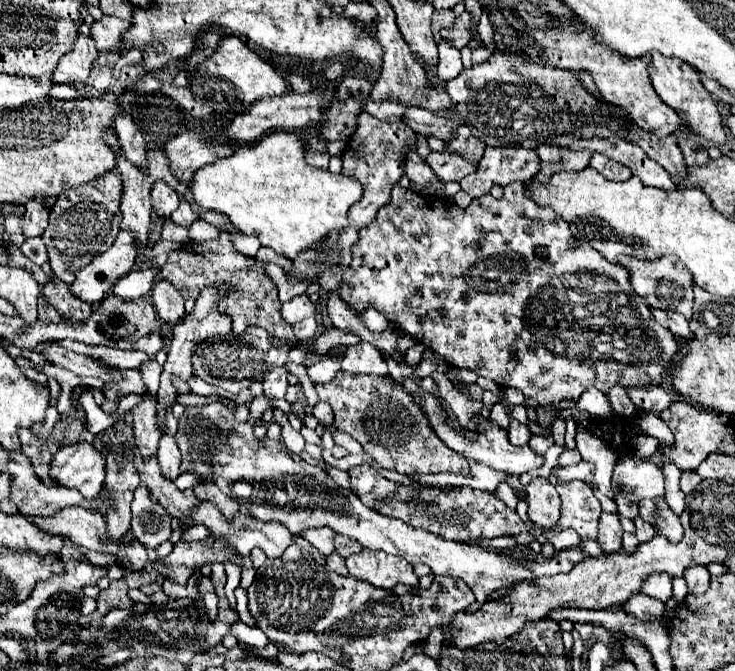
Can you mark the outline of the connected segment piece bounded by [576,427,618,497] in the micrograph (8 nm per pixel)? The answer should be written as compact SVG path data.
M578 427L576 431L576 449L582 455L582 461L594 465L594 487L606 495L614 497L612 491L612 471L618 461L618 455L610 449L608 443L594 437L592 433Z

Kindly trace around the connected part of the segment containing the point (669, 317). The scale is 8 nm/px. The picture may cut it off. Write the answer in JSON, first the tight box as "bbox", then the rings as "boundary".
{"bbox":[652,309,692,343],"boundary":[[[652,309],[652,315],[656,317],[656,321],[660,325],[664,325],[666,329],[670,329],[676,337],[680,337],[682,343],[688,343],[692,339],[692,331],[688,327],[688,319],[680,313],[674,311],[660,311],[660,309]]]}

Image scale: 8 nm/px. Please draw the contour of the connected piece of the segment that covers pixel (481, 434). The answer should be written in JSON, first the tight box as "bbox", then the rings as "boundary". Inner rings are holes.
{"bbox":[422,391,544,475],"boundary":[[[424,391],[424,393],[422,393],[422,399],[424,399],[424,409],[422,409],[422,413],[426,413],[430,425],[436,429],[436,435],[438,435],[446,445],[450,445],[450,449],[454,449],[456,453],[462,453],[464,457],[470,457],[470,459],[474,459],[474,461],[482,461],[484,465],[488,465],[488,467],[492,467],[492,469],[506,471],[506,473],[514,473],[514,475],[528,473],[528,471],[532,471],[532,469],[538,469],[538,467],[544,463],[544,459],[542,459],[540,455],[536,455],[528,445],[524,445],[524,447],[512,445],[512,443],[508,441],[508,437],[506,437],[506,431],[502,431],[498,425],[494,425],[490,419],[484,419],[484,417],[478,417],[480,429],[478,429],[476,441],[462,437],[458,431],[452,429],[452,425],[448,423],[448,417],[446,417],[444,411],[440,409],[438,399],[436,399],[434,395],[430,395],[430,393]]]}

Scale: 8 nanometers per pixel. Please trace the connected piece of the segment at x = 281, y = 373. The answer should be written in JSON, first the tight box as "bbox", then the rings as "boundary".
{"bbox":[262,367,288,399],"boundary":[[[272,367],[264,375],[262,385],[264,385],[264,395],[282,399],[286,395],[286,389],[288,389],[288,371],[286,371],[286,367]]]}

